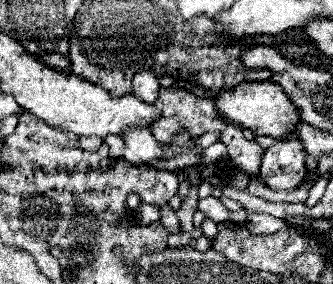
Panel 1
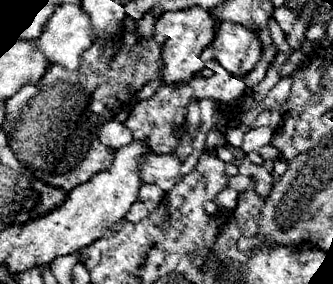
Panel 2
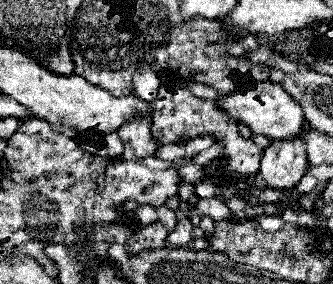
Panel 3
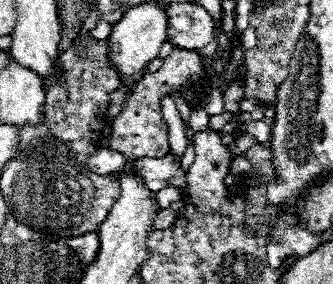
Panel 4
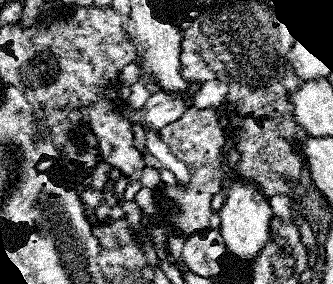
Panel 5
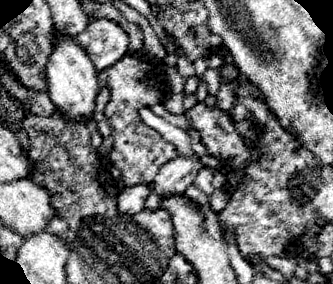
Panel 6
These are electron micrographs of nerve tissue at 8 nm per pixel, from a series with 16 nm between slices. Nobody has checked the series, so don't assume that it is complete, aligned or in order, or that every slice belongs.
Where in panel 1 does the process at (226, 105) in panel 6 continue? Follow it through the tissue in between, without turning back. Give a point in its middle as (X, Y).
(170, 220)

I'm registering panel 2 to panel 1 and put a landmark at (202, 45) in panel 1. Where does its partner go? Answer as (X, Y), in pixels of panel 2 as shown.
(108, 66)

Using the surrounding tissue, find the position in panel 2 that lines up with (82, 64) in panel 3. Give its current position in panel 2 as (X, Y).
(65, 179)

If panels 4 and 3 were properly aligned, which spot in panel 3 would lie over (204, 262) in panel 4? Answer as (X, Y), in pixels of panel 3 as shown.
(47, 182)

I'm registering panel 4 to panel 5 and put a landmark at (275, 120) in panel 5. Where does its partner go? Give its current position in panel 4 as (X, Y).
(62, 106)

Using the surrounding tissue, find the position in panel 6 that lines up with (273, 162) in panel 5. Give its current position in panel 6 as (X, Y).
(58, 146)

